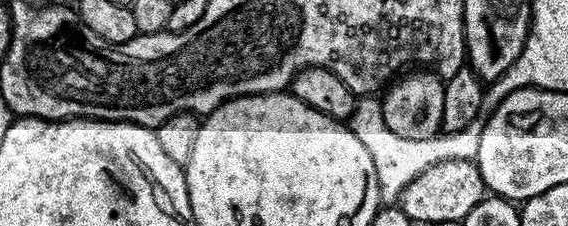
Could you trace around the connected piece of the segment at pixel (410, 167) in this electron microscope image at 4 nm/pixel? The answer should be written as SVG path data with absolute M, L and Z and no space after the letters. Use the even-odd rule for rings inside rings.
M360 98L356 102L355 112L349 121L349 127L357 135L373 159L377 174L380 200L396 202L399 193L414 179L414 176L434 162L435 155L450 155L452 158L472 158L477 151L483 130L484 118L477 116L467 123L463 130L453 133L439 133L422 138L398 136L382 119L382 104L378 98ZM467 141L467 145L463 145ZM433 153L439 153L433 155Z

